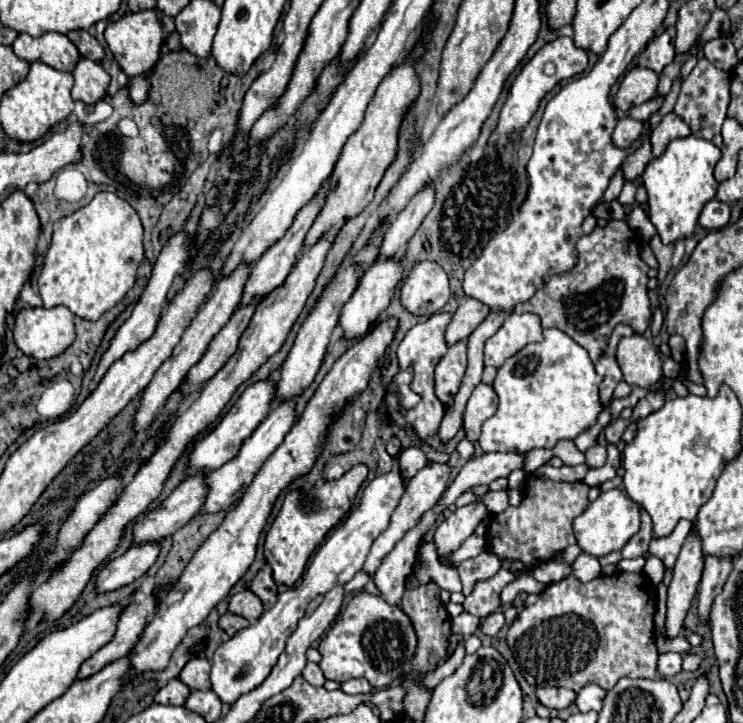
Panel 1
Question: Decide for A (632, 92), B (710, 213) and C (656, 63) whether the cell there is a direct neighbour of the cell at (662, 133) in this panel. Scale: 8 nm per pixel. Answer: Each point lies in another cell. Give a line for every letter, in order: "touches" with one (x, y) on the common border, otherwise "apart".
A: apart
B: apart
C: apart

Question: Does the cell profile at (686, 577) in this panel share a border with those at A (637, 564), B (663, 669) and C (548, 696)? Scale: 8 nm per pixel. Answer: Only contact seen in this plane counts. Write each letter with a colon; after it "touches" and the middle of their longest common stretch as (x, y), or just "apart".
A: apart
B: apart
C: apart

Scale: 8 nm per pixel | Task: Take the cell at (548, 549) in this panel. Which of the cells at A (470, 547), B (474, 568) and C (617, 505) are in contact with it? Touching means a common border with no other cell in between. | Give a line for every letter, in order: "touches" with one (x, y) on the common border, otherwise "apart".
A: touches (486, 542)
B: touches (495, 555)
C: touches (573, 521)

